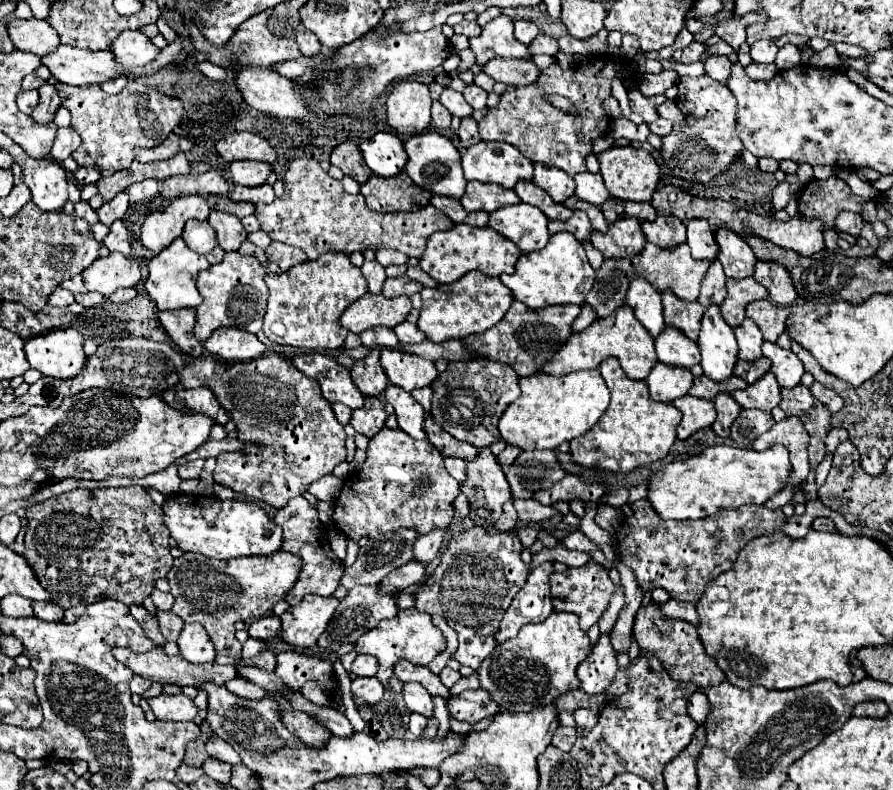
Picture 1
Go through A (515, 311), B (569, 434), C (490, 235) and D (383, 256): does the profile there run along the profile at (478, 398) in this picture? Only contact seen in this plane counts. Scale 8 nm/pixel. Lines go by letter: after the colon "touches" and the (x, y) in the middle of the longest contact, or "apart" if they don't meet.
A: touches (503, 363)
B: touches (507, 407)
C: apart
D: apart

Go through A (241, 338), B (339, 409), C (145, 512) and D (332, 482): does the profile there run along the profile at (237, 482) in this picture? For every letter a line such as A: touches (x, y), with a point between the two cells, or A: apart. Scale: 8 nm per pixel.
A: touches (235, 361)
B: touches (335, 417)
C: apart
D: touches (318, 479)

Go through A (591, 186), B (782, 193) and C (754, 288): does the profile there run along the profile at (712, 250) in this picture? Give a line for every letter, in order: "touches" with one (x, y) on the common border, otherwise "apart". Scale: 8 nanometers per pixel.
A: apart
B: apart
C: apart

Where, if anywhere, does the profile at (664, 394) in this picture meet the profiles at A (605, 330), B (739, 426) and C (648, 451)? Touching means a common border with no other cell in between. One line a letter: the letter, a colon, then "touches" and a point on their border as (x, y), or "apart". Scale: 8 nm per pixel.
A: touches (651, 370)
B: apart
C: touches (651, 398)

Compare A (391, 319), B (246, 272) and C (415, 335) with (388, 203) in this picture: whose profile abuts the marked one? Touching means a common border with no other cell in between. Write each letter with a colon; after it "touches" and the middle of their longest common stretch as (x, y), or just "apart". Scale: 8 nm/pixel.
A: apart
B: apart
C: apart

